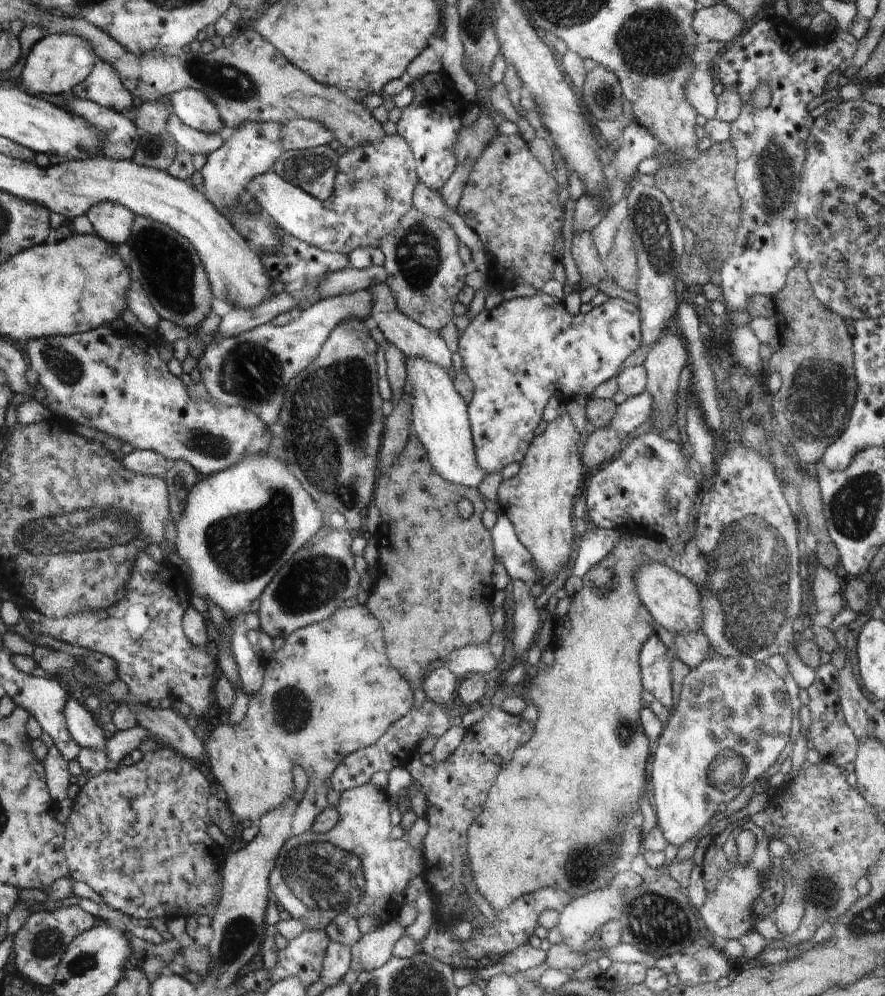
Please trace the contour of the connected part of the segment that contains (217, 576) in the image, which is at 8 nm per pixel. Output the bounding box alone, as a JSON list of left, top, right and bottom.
[176,454,322,621]

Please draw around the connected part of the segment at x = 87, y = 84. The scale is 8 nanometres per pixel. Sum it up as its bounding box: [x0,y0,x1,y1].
[72,58,134,114]

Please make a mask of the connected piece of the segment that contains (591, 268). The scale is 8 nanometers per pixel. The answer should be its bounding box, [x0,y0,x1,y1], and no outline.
[572,231,607,285]

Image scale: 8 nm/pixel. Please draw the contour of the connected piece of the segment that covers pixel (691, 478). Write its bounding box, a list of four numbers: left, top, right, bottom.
[586,432,703,555]

